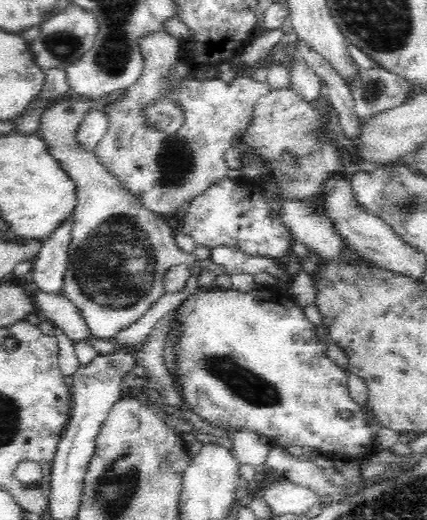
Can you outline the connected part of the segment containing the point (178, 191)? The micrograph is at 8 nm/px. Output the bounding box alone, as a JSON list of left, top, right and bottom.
[94,31,271,219]

